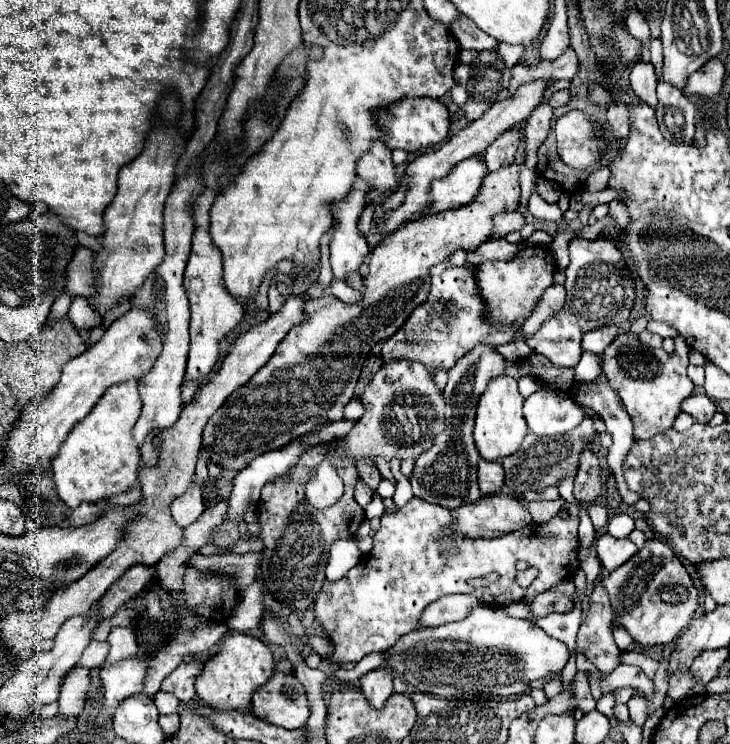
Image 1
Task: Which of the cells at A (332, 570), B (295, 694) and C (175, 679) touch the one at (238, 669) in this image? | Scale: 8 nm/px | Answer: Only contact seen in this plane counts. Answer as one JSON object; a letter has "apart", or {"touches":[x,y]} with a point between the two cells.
{"A":"apart","B":{"touches":[258,688]},"C":{"touches":[198,677]}}

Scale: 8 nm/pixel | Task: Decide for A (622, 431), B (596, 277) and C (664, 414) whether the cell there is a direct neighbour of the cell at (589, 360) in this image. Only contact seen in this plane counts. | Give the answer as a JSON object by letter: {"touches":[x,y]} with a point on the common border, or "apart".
{"A":{"touches":[593,381]},"B":{"touches":[579,360]},"C":{"touches":[602,364]}}

